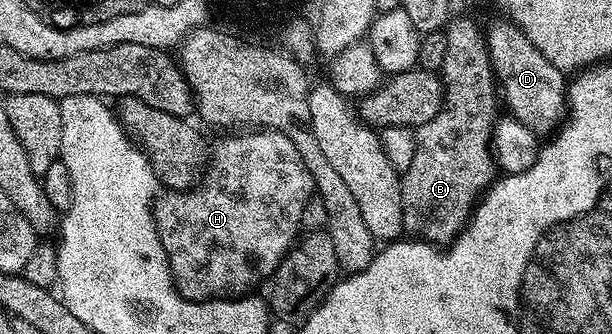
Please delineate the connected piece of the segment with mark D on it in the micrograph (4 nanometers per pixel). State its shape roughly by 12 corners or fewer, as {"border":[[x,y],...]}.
{"border":[[507,17],[487,24],[511,116],[537,136],[566,115],[565,72]]}

